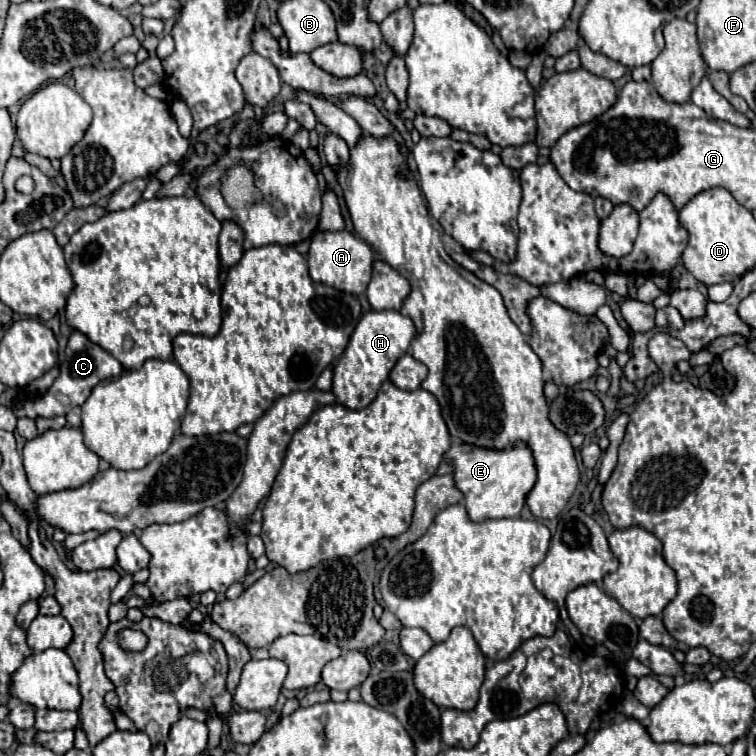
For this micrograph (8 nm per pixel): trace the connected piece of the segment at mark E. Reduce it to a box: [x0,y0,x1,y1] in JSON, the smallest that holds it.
[445,441,535,521]

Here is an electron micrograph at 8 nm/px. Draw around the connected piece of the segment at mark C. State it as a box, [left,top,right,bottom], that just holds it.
[14,331,123,419]

